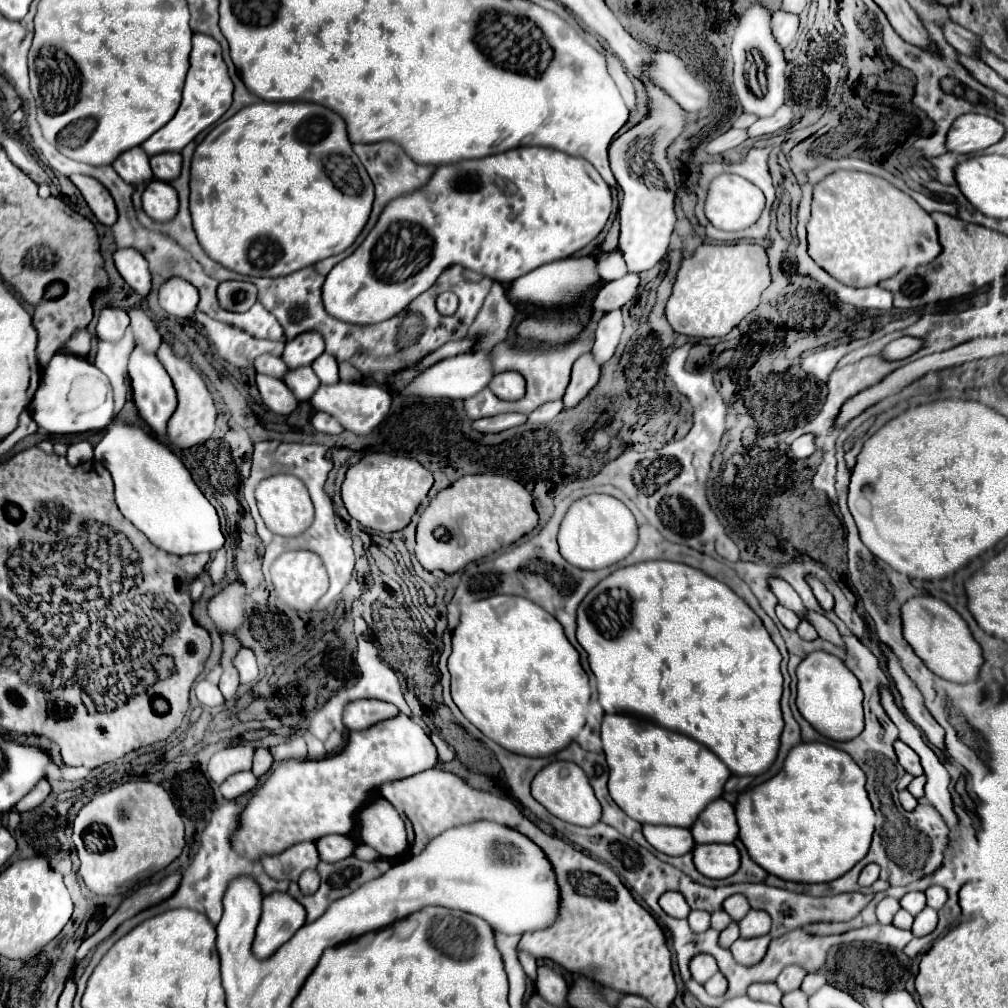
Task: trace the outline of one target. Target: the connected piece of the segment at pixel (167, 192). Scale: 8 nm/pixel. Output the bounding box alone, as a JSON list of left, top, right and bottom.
[143,182,179,222]

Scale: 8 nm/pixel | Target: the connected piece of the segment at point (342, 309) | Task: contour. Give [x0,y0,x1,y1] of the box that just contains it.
[323,146,611,324]

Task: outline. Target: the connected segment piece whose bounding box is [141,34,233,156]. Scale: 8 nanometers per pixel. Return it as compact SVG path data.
M193 34L191 68L183 88L183 102L177 114L163 128L159 128L147 142L141 144L143 150L149 156L155 156L161 152L181 152L189 142L195 140L197 134L201 134L205 128L215 124L229 110L231 94L233 94L233 82L227 74L227 66L223 62L219 42L207 34Z

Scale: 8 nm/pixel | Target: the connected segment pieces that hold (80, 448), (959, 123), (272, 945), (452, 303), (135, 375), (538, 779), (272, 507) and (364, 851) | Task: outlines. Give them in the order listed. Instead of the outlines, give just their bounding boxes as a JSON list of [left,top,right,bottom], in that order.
[[67,442,93,466],[947,114,1005,154],[253,892,305,958],[437,292,457,316],[129,348,177,438],[531,762,601,826],[255,474,313,536],[353,844,379,862]]

